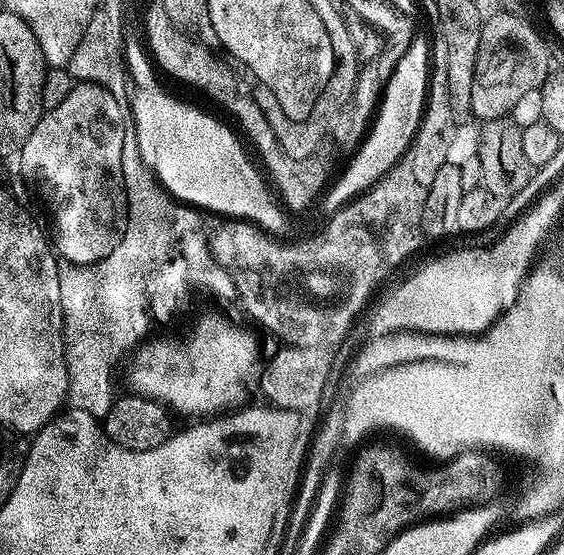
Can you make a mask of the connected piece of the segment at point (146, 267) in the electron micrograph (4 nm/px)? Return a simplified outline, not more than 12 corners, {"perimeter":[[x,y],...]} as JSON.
{"perimeter":[[114,22],[65,69],[120,106],[127,221],[61,281],[66,405],[102,420],[119,357],[200,286],[234,299],[204,215],[142,159]]}

